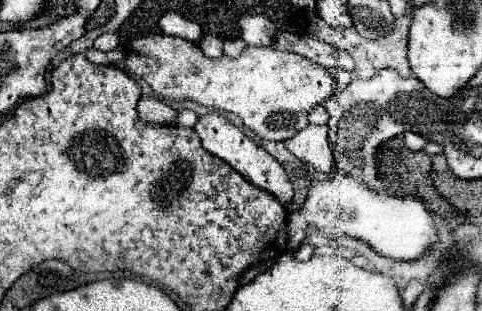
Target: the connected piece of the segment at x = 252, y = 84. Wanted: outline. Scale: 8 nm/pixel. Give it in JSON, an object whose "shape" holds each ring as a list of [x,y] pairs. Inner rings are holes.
{"shape":[[[161,33],[135,39],[133,49],[127,49],[125,61],[115,63],[115,67],[127,69],[135,77],[145,79],[151,85],[155,97],[159,99],[175,99],[175,101],[193,99],[195,103],[203,107],[211,107],[213,111],[235,113],[245,127],[255,131],[261,139],[269,139],[269,141],[285,141],[293,137],[297,131],[305,129],[309,111],[339,91],[339,83],[331,77],[331,73],[325,67],[295,53],[275,51],[271,47],[247,47],[237,59],[231,57],[209,59],[201,53],[199,45],[185,41],[181,37],[171,37]]]}

